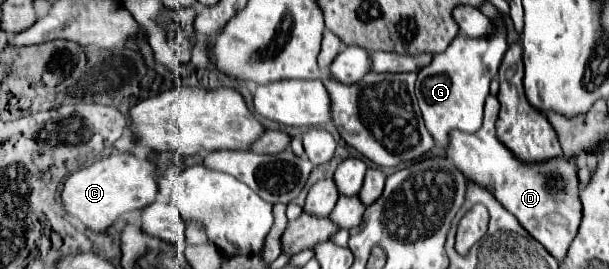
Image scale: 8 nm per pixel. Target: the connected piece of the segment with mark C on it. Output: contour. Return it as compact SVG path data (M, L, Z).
M110 154L108 158L102 158L94 162L92 166L86 166L74 174L70 174L64 180L62 188L62 202L64 212L68 216L80 218L82 226L92 232L104 232L108 226L112 226L122 214L132 210L142 210L148 204L154 202L158 184L154 178L156 166L148 160L138 160L134 154Z

